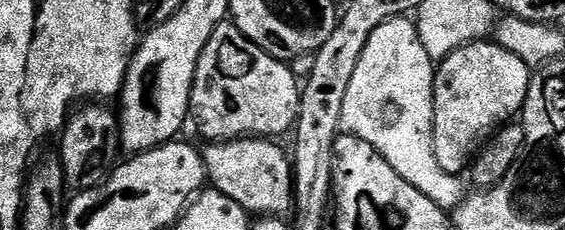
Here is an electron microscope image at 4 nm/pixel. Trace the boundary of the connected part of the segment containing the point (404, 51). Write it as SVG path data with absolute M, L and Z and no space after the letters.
M402 17L392 19L367 41L363 53L359 57L359 65L355 65L355 73L351 77L351 85L347 85L347 98L343 101L343 117L341 130L346 135L354 135L367 145L371 145L415 189L419 189L435 205L439 205L446 213L461 204L467 194L467 188L460 182L458 176L439 169L439 161L435 161L433 148L433 76L435 74L435 60L427 57L427 49L423 49L423 41L419 41L416 22L412 18Z

